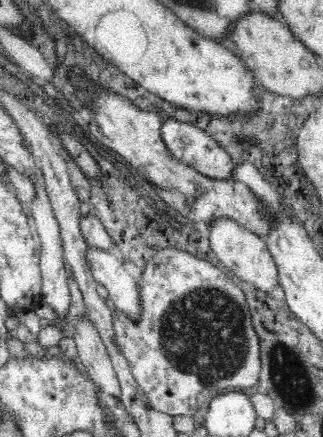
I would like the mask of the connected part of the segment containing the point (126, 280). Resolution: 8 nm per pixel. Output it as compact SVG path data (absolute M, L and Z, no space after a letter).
M89 247L86 258L96 284L108 289L112 303L130 321L138 321L143 314L143 307L134 276L128 274L124 264L114 254L102 248Z

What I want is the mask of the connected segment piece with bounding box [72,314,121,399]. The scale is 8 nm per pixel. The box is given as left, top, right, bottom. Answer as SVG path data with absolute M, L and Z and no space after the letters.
M88 314L74 324L74 329L76 329L76 333L72 338L76 342L77 354L86 367L87 376L99 389L119 399L121 387L110 355L100 339L96 327L90 322Z

